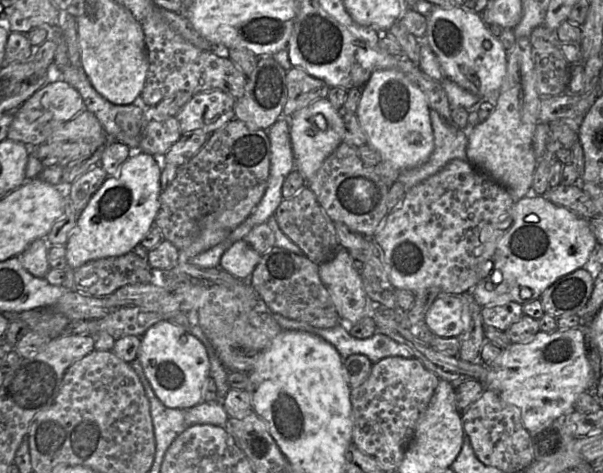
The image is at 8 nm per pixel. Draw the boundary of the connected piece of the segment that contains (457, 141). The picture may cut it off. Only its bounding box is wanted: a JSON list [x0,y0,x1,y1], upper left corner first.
[398,109,469,192]

